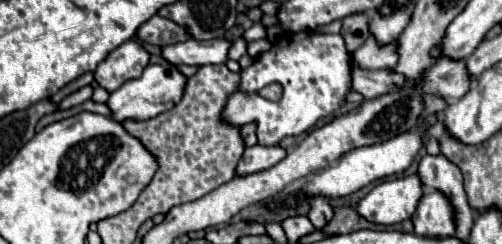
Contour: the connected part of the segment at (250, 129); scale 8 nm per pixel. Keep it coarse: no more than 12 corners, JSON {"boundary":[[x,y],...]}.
{"boundary":[[244,125],[240,137],[246,147],[256,145],[256,125]]}

